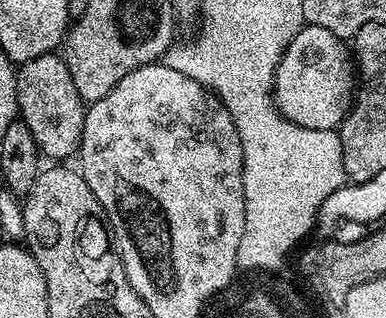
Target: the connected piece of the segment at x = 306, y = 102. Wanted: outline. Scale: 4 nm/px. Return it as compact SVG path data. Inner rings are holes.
M305 24L280 59L280 64L276 68L272 95L276 97L277 110L290 122L306 126L306 130L336 130L348 117L357 84L358 73L354 67L354 56L349 45L334 34L330 34L330 30L322 30L322 26Z

